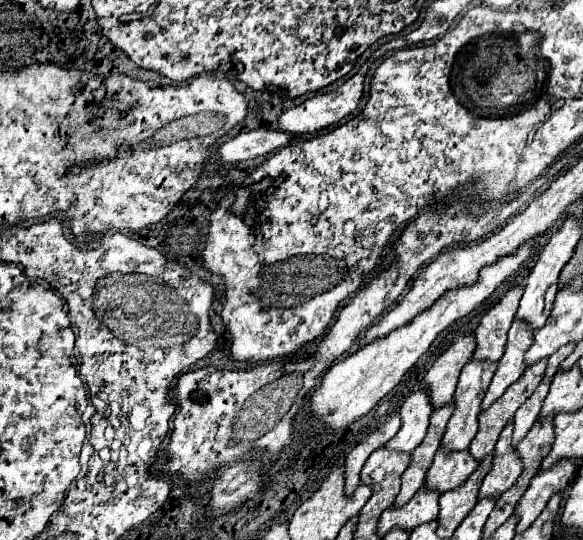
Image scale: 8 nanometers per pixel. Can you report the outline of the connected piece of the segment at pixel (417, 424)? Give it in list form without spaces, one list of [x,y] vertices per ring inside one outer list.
[[[419,388],[413,392],[405,404],[401,406],[401,420],[403,426],[401,430],[387,442],[389,450],[399,450],[399,452],[413,452],[417,444],[425,438],[427,426],[429,426],[429,416],[433,412],[429,392]]]

